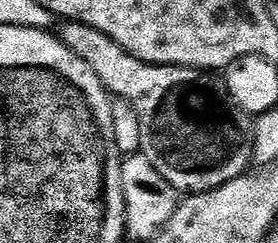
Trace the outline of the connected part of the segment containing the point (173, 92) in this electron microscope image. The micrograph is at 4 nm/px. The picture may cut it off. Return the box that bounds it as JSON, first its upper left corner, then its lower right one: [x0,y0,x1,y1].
[57,20,255,193]

